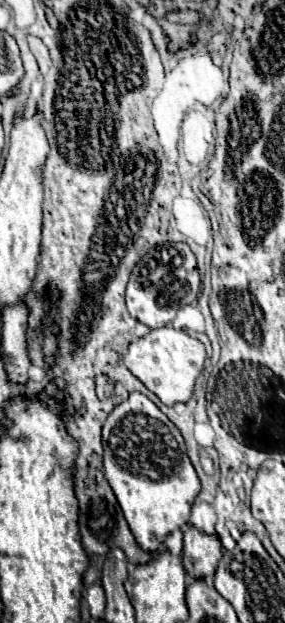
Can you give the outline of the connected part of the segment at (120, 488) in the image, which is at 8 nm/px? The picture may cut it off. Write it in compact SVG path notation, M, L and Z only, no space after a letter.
M131 392L125 402L121 402L111 410L111 414L103 424L103 450L105 450L105 456L103 456L105 478L117 496L117 502L123 510L123 516L137 544L147 552L159 550L159 546L163 544L163 538L169 532L189 522L193 500L201 490L195 468L191 466L191 460L185 452L185 442L179 428L145 394Z

